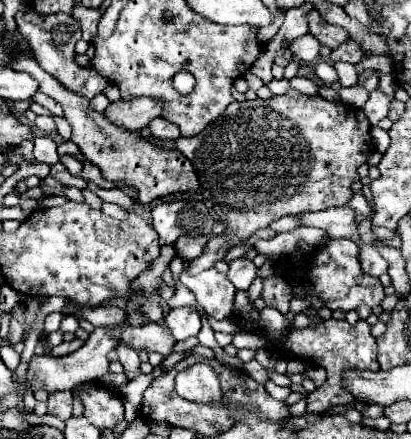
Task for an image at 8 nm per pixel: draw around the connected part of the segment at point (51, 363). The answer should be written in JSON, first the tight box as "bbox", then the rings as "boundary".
{"bbox":[28,317,130,393],"boundary":[[[126,317],[126,321],[116,325],[116,327],[96,327],[90,333],[90,337],[86,339],[86,343],[70,355],[64,355],[64,357],[52,357],[52,355],[32,357],[30,359],[30,371],[28,371],[30,387],[32,389],[44,387],[46,391],[52,393],[52,391],[62,391],[62,389],[74,389],[86,381],[104,381],[104,385],[108,385],[112,391],[122,391],[126,387],[128,379],[124,373],[120,373],[120,375],[108,373],[108,353],[118,347],[118,339],[128,325],[130,325],[130,321]]]}

